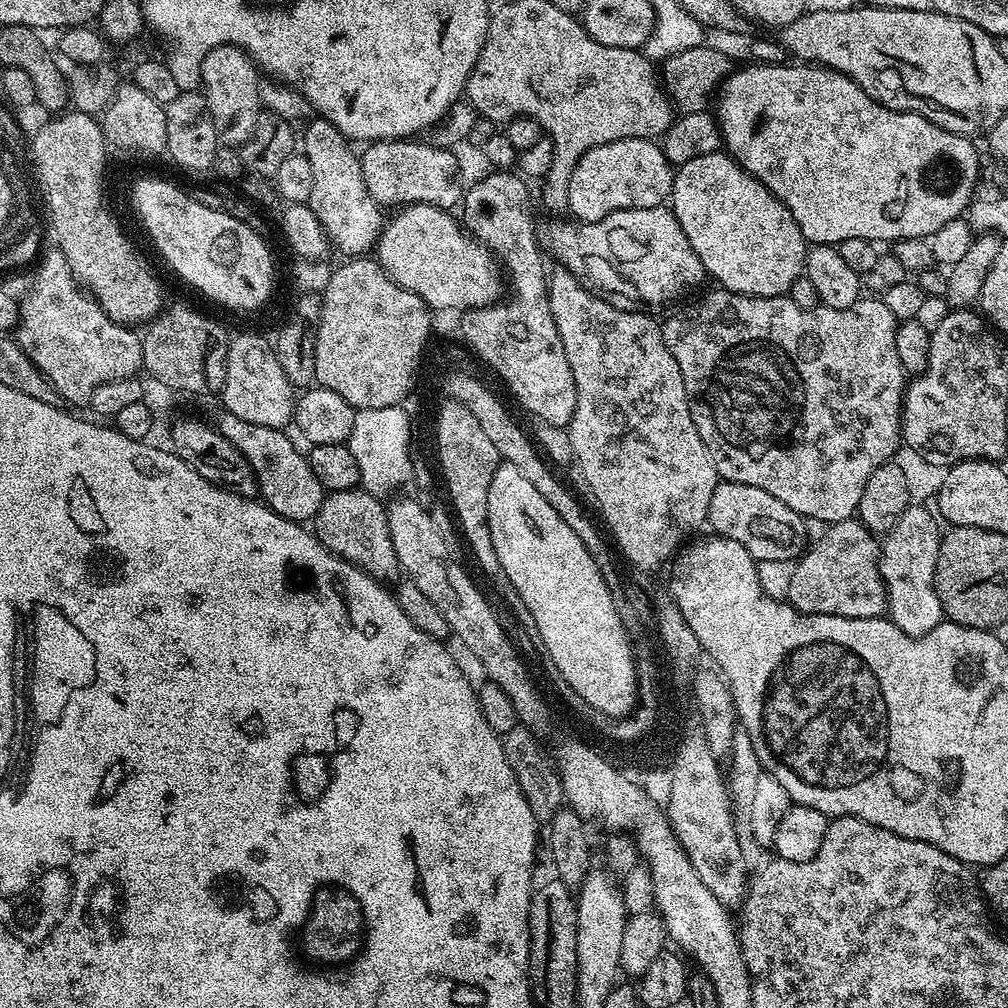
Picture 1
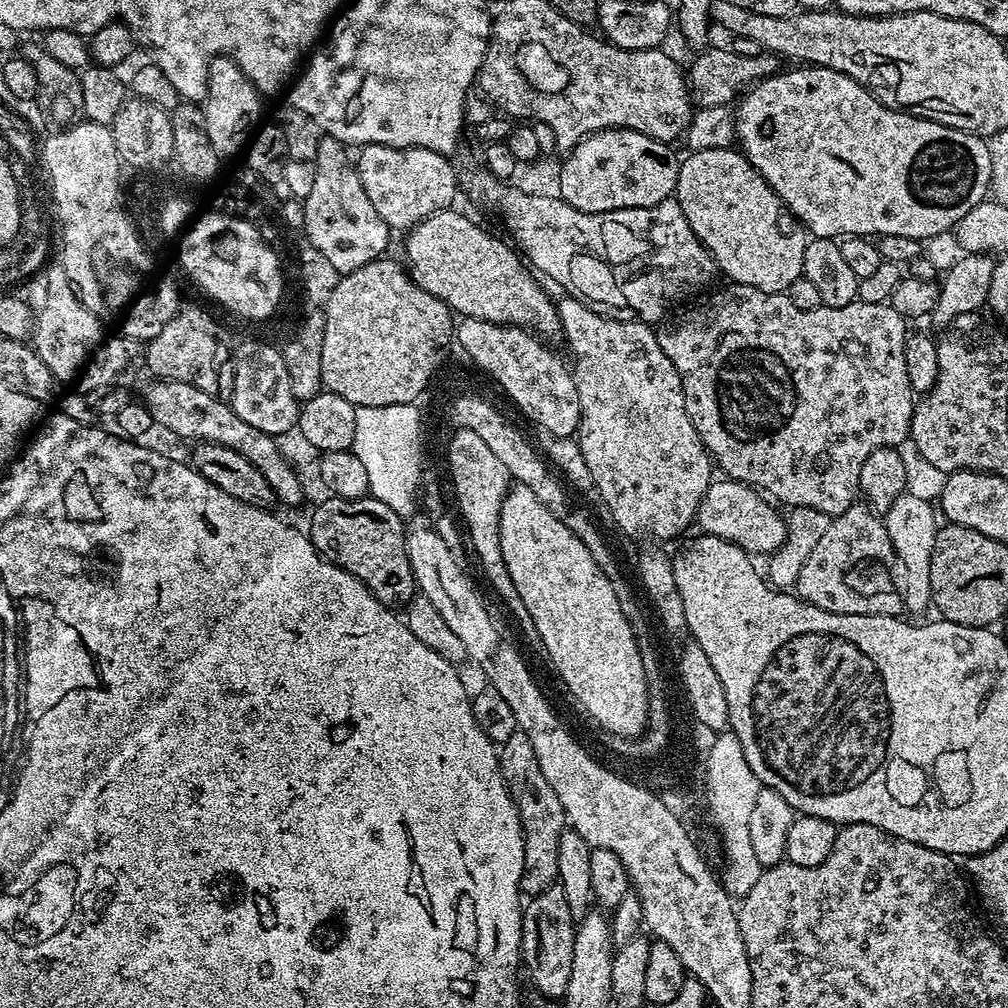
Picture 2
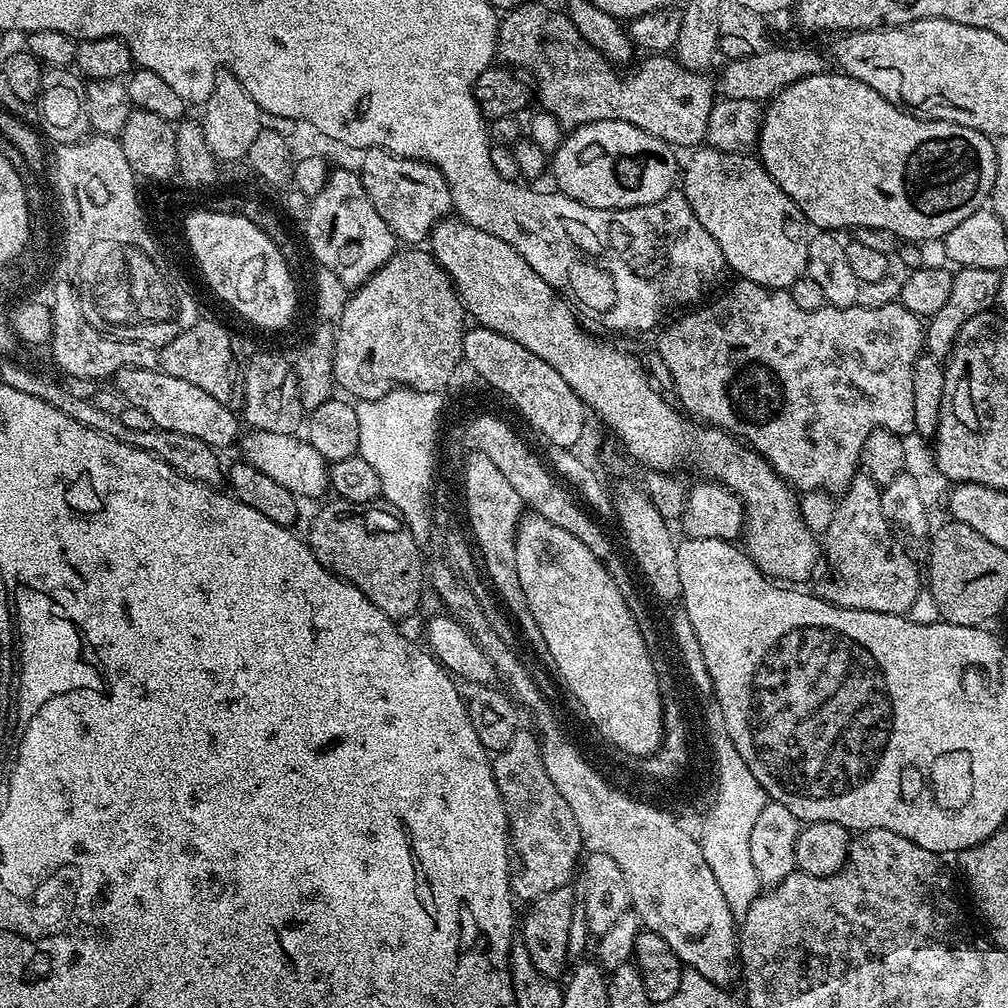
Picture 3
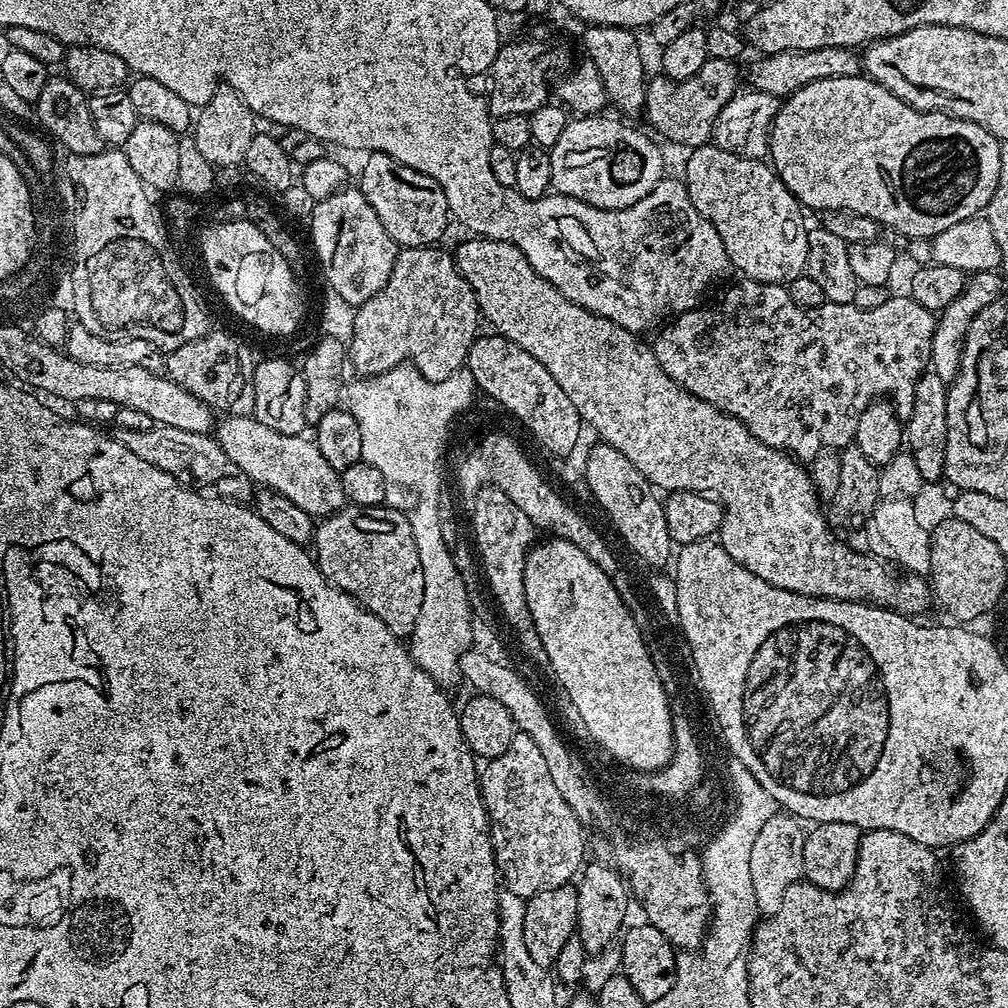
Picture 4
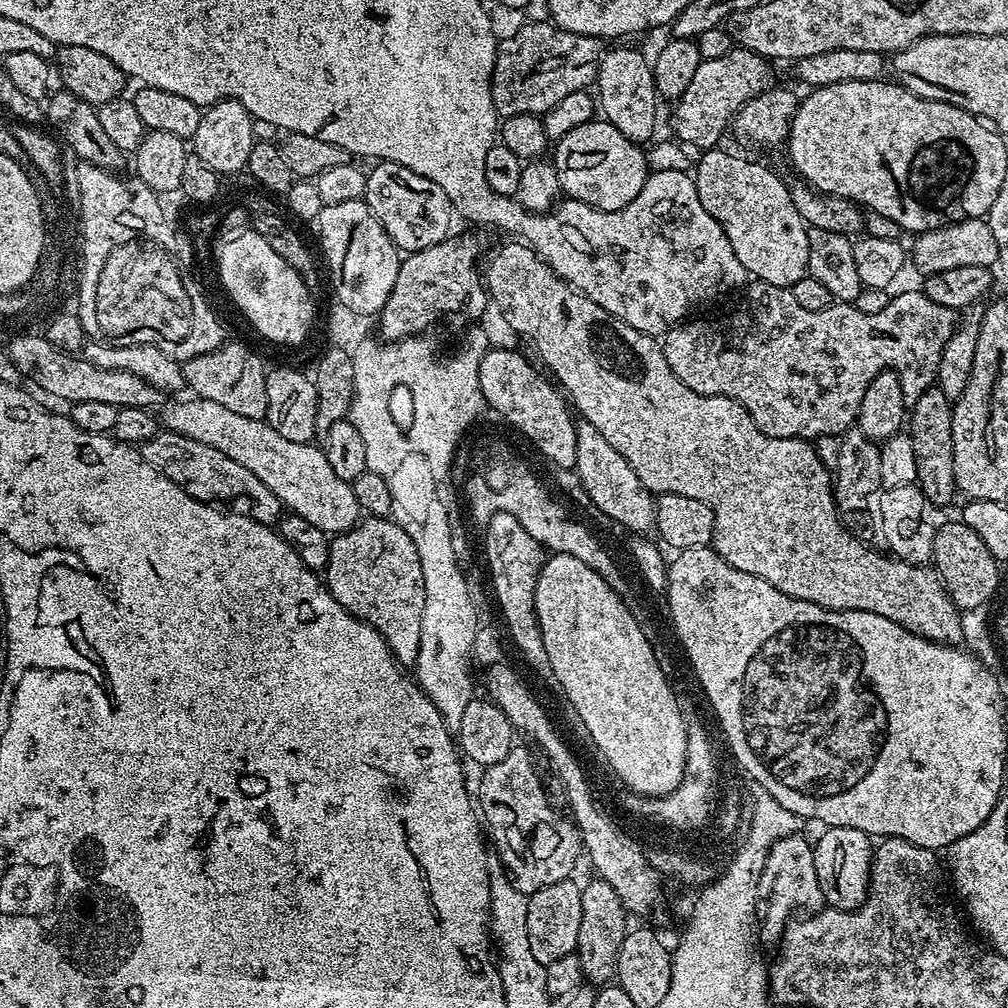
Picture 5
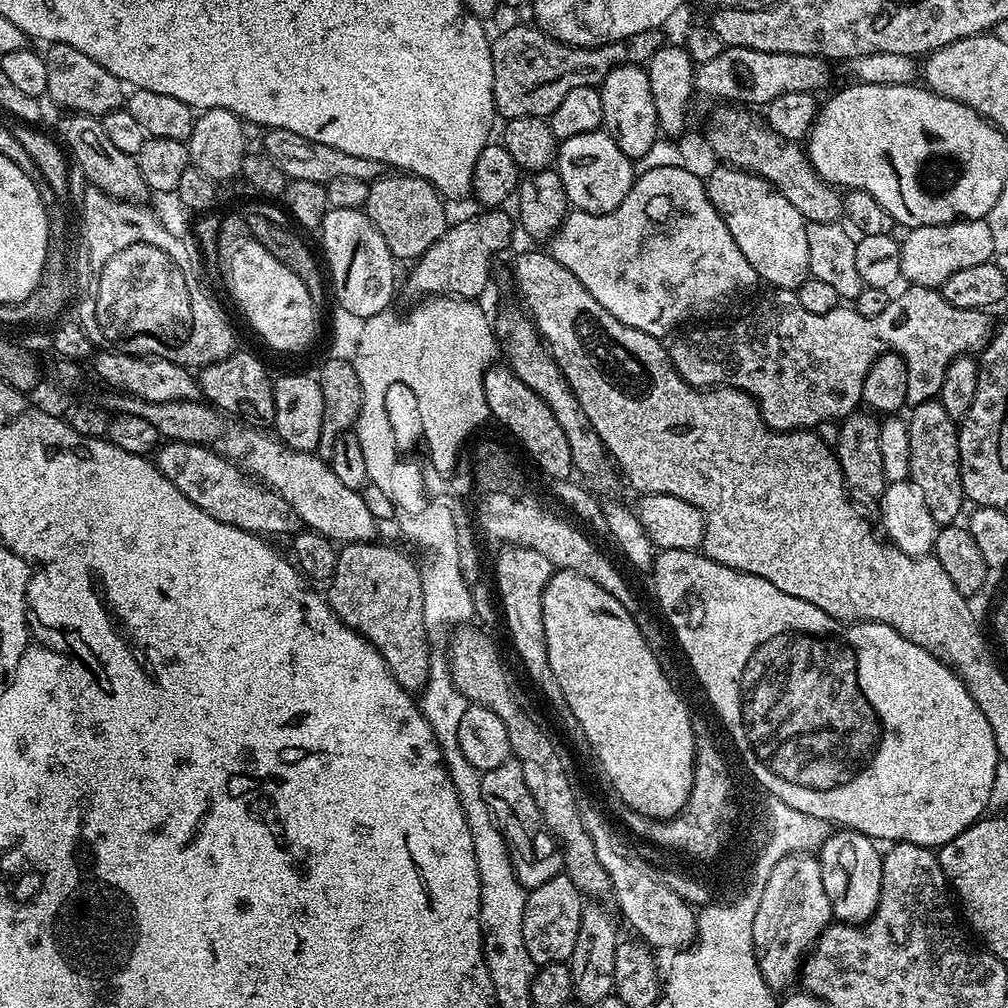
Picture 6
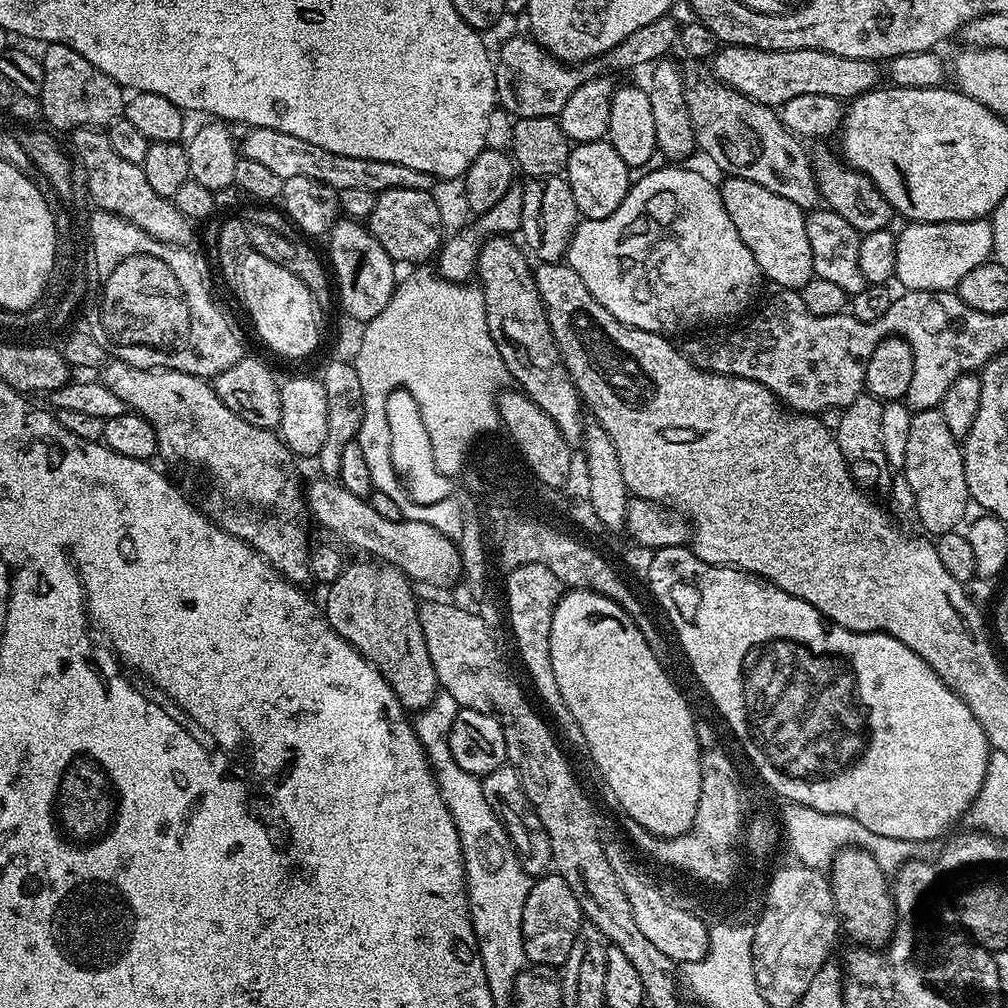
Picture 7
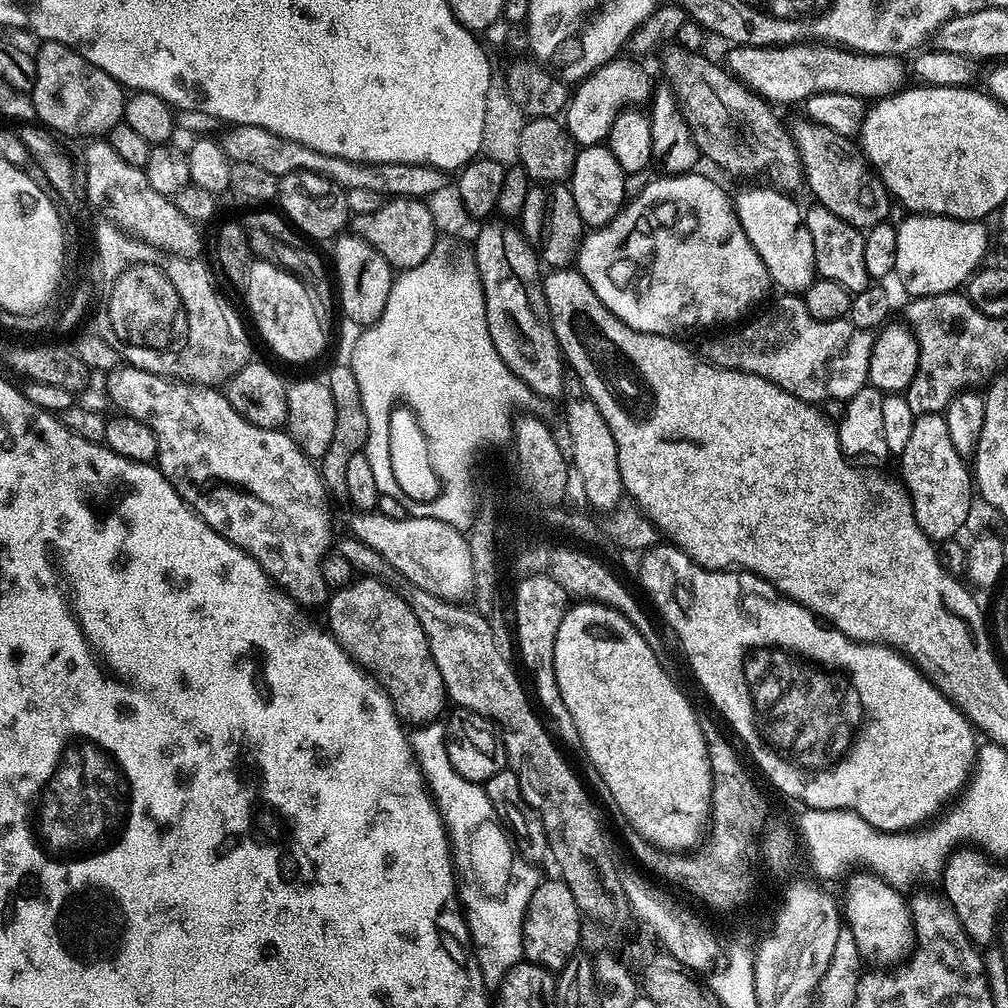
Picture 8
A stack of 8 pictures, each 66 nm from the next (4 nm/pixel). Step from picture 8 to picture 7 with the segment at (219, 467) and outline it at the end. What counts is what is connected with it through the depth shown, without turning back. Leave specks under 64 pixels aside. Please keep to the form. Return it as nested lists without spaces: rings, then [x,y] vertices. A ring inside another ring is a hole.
[[[109,359],[103,365],[103,387],[108,388],[129,410],[145,416],[154,426],[158,438],[159,459],[172,464],[189,464],[208,475],[209,490],[205,494],[203,511],[223,532],[244,540],[260,555],[274,571],[279,572],[291,584],[304,586],[312,580],[310,558],[312,548],[308,544],[308,524],[310,516],[306,511],[306,496],[302,484],[292,477],[288,467],[294,457],[271,428],[259,428],[234,414],[222,398],[218,398],[215,387],[205,377],[186,374],[169,368],[135,368],[125,360]]]

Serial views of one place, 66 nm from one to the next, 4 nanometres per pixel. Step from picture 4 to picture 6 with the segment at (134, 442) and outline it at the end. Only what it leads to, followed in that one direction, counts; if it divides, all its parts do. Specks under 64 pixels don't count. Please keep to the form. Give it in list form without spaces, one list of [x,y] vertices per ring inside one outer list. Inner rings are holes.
[[[169,440],[157,447],[154,463],[167,480],[182,490],[185,501],[194,502],[194,506],[211,512],[222,522],[238,526],[244,532],[273,538],[283,532],[295,533],[301,527],[298,514],[294,514],[294,506],[290,506],[282,494],[257,482],[241,465],[218,455],[213,448]]]

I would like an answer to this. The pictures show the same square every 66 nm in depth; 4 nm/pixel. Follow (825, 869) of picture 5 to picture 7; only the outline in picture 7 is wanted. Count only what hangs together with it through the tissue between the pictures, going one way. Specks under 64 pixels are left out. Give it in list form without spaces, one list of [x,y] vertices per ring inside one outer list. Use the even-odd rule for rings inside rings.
[[[845,849],[832,860],[830,869],[832,897],[836,903],[836,915],[840,917],[841,929],[856,939],[860,946],[878,946],[891,939],[895,927],[895,905],[889,877],[863,849]]]

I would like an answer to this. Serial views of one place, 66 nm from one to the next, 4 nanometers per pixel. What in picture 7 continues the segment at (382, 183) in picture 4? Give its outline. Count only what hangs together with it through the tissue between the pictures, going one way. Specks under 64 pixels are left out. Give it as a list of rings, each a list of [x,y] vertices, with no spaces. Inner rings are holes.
[[[395,188],[379,193],[374,210],[368,215],[366,227],[379,242],[382,250],[390,254],[393,262],[416,264],[437,255],[442,243],[440,236],[440,208],[431,191]]]

